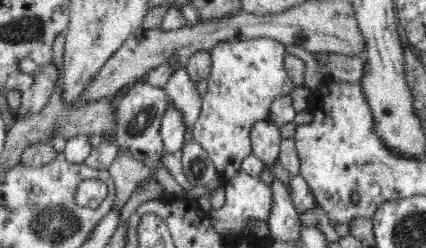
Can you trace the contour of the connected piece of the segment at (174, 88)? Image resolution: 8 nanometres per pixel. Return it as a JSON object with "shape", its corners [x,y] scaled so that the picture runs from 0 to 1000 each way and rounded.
{"shape":[[[415,222],[401,230],[394,258],[427,258],[415,270],[394,315],[392,339],[387,339],[387,363],[394,375],[399,411],[430,456],[430,480],[434,480],[434,504],[439,504],[439,536],[434,548],[437,573],[453,565],[453,504],[467,476],[472,444],[472,379],[460,359],[458,335],[448,327],[444,294],[437,278],[437,238],[420,234]]]}

